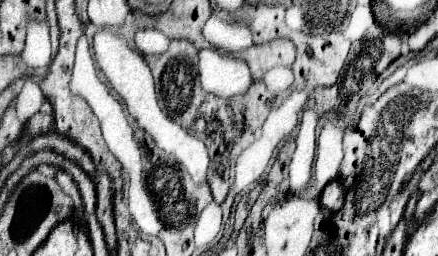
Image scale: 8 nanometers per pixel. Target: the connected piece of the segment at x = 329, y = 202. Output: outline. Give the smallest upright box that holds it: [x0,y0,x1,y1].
[320,180,344,214]

